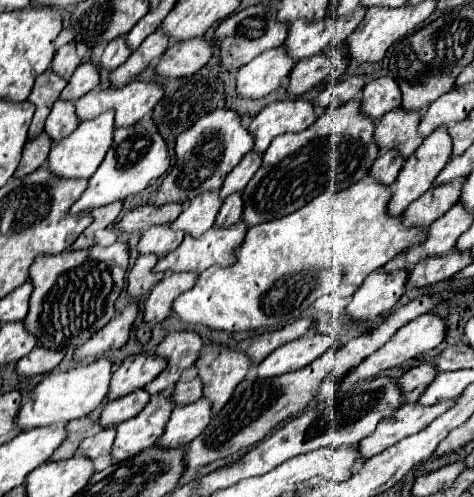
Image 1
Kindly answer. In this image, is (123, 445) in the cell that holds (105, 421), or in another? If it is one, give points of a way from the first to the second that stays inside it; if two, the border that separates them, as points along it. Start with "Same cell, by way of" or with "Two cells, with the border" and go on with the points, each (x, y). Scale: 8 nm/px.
Two cells, with the border (114, 427), (124, 421), (128, 421), (132, 417), (136, 417), (146, 407), (152, 393)

